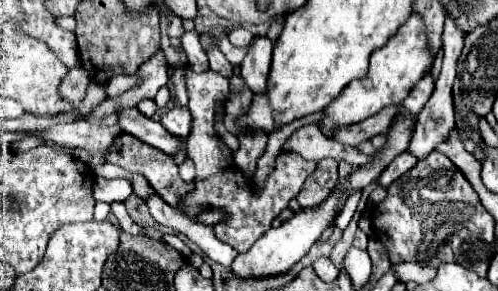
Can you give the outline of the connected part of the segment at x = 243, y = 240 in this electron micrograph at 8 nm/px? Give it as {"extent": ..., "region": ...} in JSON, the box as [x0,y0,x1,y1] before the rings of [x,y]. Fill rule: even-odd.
{"extent":[175,151,317,253],"region":[[[283,151],[277,155],[275,167],[267,175],[263,187],[257,189],[257,185],[253,181],[255,175],[247,175],[243,169],[239,169],[237,165],[231,163],[227,167],[221,167],[217,173],[213,173],[207,179],[195,179],[195,189],[185,193],[179,199],[179,205],[175,209],[179,213],[183,213],[185,217],[189,217],[191,221],[195,221],[199,215],[203,215],[207,211],[221,211],[225,215],[225,219],[211,225],[217,239],[235,247],[239,253],[245,253],[265,231],[271,229],[271,221],[287,207],[287,203],[293,197],[297,197],[301,183],[315,169],[317,169],[315,161],[307,161],[293,151]],[[243,187],[247,189],[247,193],[243,193]]]}

